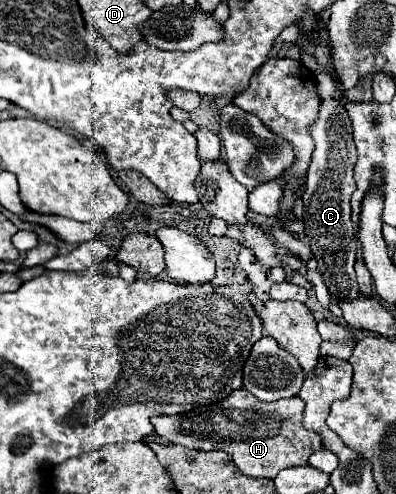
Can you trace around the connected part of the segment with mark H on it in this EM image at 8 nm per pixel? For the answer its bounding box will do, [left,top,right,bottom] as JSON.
[151,388,323,478]

